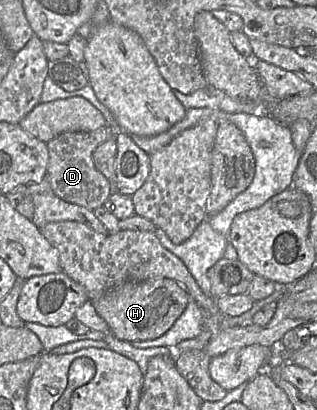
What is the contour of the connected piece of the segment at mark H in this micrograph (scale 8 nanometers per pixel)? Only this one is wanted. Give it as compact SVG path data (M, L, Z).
M169 278L146 281L129 281L106 291L99 299L92 301L96 313L106 322L111 335L122 341L152 340L166 333L185 310L189 302L188 293L181 284Z

